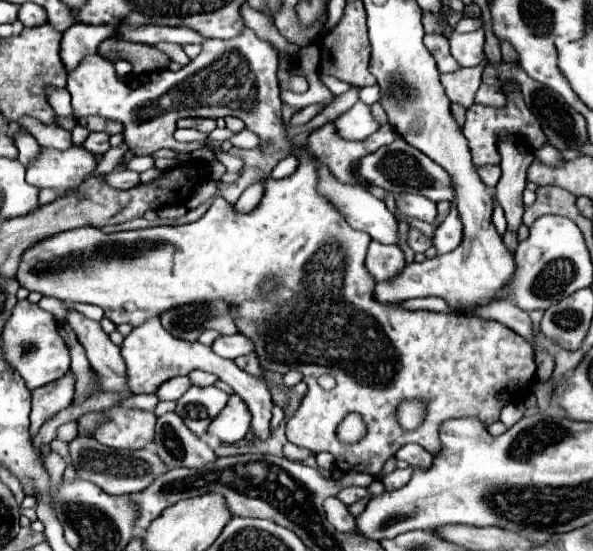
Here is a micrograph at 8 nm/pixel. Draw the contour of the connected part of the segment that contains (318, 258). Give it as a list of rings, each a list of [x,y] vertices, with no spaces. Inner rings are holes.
[[[330,122],[310,132],[306,138],[304,148],[310,152],[308,158],[304,158],[304,152],[294,152],[294,156],[300,158],[300,166],[292,176],[266,180],[262,202],[254,212],[238,214],[218,196],[200,220],[178,228],[156,226],[116,234],[104,234],[102,230],[90,226],[66,230],[24,250],[16,280],[22,288],[40,292],[42,296],[52,296],[70,304],[96,304],[114,324],[126,322],[132,326],[140,326],[150,316],[160,316],[180,304],[222,298],[234,306],[238,332],[254,342],[260,364],[266,370],[276,370],[280,374],[298,370],[304,374],[308,394],[286,424],[288,442],[308,450],[324,448],[312,452],[330,452],[336,460],[348,458],[350,464],[340,464],[344,472],[356,470],[372,476],[376,476],[386,460],[392,458],[404,444],[416,442],[430,454],[438,454],[442,448],[440,424],[444,420],[480,418],[486,426],[494,424],[500,410],[512,404],[518,396],[518,384],[532,384],[530,380],[536,376],[538,364],[532,346],[500,322],[488,322],[466,314],[442,314],[428,310],[408,312],[396,304],[378,304],[372,298],[374,280],[364,268],[364,248],[368,250],[370,236],[348,226],[344,214],[326,196],[320,196],[316,188],[316,168],[324,164],[342,184],[360,184],[356,178],[356,164],[360,158],[376,152],[376,148],[384,144],[392,144],[392,140],[396,140],[396,132],[392,132],[388,124],[380,126],[372,136],[368,136],[368,140],[344,140]],[[268,276],[278,278],[280,286],[272,294],[262,294],[260,282]],[[406,400],[418,400],[426,408],[426,416],[416,430],[406,430],[398,422],[398,406]],[[348,414],[360,414],[366,422],[366,434],[356,444],[344,444],[336,434],[336,428]]]

